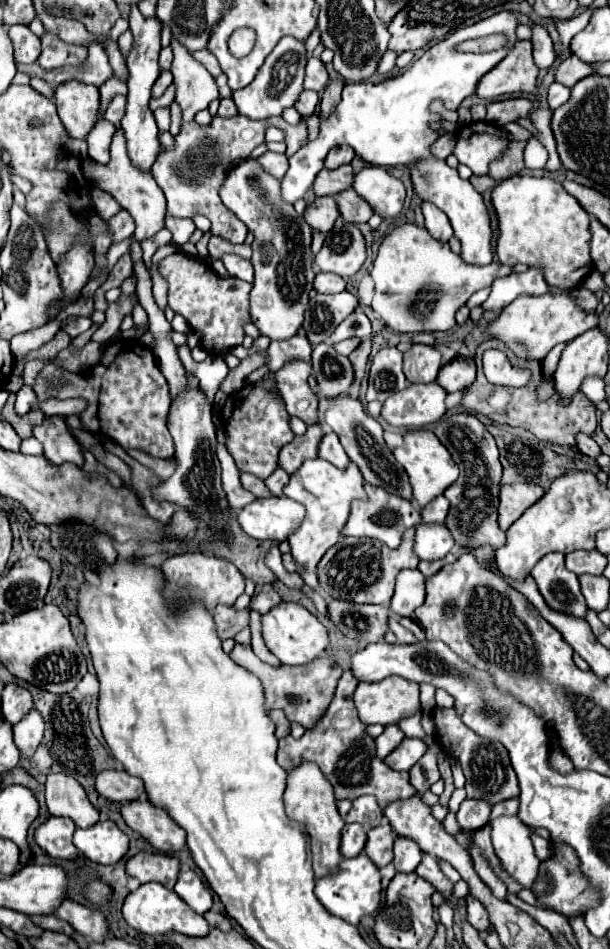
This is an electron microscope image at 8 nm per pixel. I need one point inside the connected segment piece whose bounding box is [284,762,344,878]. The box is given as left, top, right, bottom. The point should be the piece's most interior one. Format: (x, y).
(309, 799)

